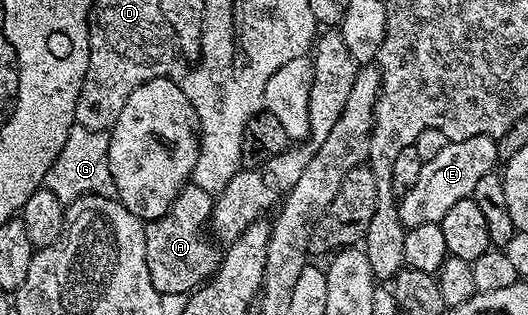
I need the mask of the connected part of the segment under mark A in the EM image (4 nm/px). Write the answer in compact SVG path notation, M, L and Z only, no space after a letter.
M187 185L178 194L176 201L172 201L164 217L145 224L148 277L152 277L152 285L156 285L162 296L186 295L202 286L217 270L220 251L213 247L215 244L206 232L211 210L211 195L204 189Z

